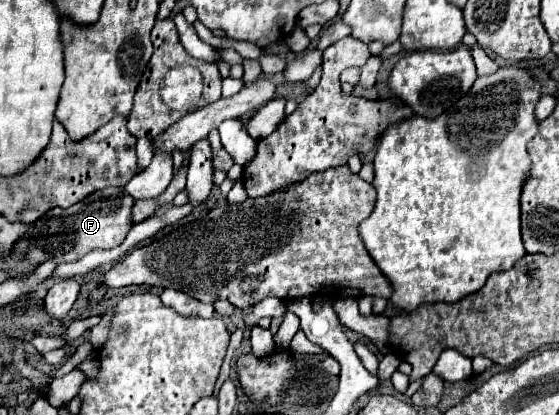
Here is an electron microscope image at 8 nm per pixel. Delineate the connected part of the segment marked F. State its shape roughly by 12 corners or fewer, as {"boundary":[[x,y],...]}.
{"boundary":[[105,188],[51,208],[27,238],[31,264],[115,248],[135,200]]}

